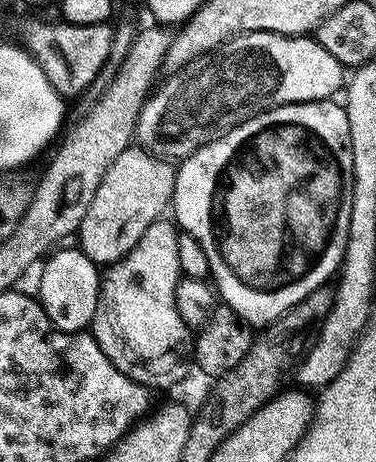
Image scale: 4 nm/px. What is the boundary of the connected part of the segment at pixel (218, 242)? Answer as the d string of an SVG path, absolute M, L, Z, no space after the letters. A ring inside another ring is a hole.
M325 98L316 104L286 104L267 109L245 119L241 128L232 128L225 136L217 135L186 161L187 167L192 168L228 168L225 172L200 172L196 176L200 184L225 184L228 188L221 192L216 188L181 191L178 204L179 200L184 208L191 204L208 204L204 208L204 220L208 224L194 225L190 228L191 235L215 261L212 276L228 280L218 288L223 303L233 308L249 326L271 326L280 321L308 295L327 285L331 276L335 277L344 267L354 206L354 154L345 109L339 103L332 103L336 102ZM244 280L261 280L268 284L268 292L259 292Z

